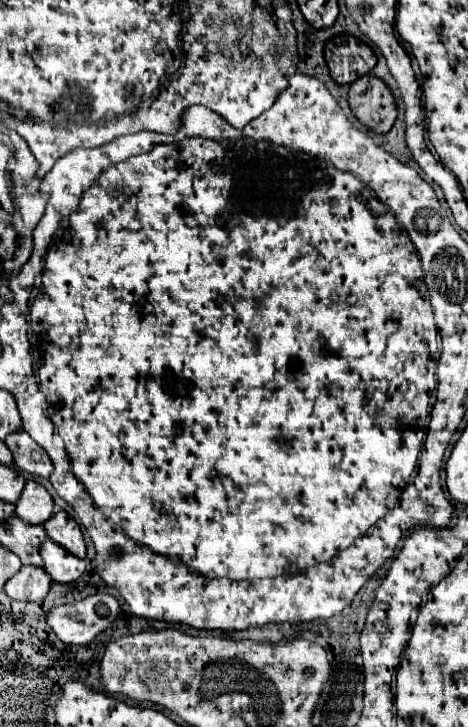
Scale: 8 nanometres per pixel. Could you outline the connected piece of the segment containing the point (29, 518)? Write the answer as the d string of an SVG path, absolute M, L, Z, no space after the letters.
M28 481L18 503L16 503L16 515L26 523L44 523L52 517L52 495L36 481Z

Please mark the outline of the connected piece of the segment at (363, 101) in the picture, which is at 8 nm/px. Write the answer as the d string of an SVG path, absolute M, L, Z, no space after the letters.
M368 73L350 85L348 103L362 125L376 133L388 133L396 121L396 101L388 85Z

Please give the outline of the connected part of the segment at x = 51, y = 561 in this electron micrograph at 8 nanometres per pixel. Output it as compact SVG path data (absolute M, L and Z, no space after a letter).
M46 539L40 545L40 555L44 559L44 569L46 573L56 581L56 583L72 583L84 573L84 561L74 557L72 553L66 553L58 543L52 539Z

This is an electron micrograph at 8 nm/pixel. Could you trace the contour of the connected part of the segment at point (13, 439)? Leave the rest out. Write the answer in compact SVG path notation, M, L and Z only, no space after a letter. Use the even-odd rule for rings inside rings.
M24 429L10 433L4 439L4 443L12 451L16 467L20 467L22 471L26 471L30 475L50 477L54 467L52 467L52 461L48 459L48 453Z

